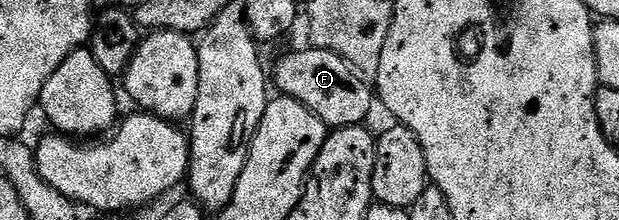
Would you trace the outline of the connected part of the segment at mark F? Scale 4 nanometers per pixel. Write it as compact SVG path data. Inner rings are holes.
M303 48L298 50L297 53L286 54L277 63L276 81L274 77L275 88L277 85L280 88L277 90L283 96L294 99L298 103L302 103L302 107L314 111L314 115L318 115L318 119L322 119L322 123L332 129L345 129L351 125L364 125L367 122L368 112L372 109L372 101L374 105L374 93L369 82L357 75L350 67L350 63L346 63L346 59L342 59L325 49Z

